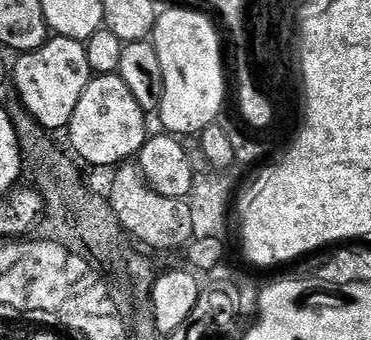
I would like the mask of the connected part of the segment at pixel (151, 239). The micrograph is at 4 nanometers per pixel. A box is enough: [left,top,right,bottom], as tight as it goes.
[107,162,194,252]

